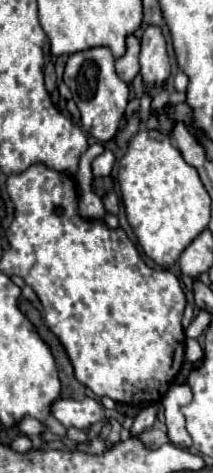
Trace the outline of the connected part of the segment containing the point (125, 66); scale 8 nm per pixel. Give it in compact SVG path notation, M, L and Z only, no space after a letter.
M135 35L127 37L127 53L117 59L117 75L131 83L139 73L139 39Z

